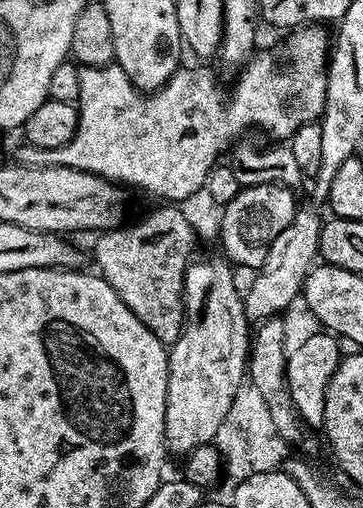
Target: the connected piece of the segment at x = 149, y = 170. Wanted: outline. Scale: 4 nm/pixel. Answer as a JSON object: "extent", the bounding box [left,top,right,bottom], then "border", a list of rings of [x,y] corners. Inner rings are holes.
{"extent":[20,25,331,201],"border":[[[306,25],[290,30],[289,35],[285,39],[285,63],[281,63],[281,59],[277,55],[272,55],[269,51],[258,50],[240,68],[241,71],[237,75],[237,80],[233,83],[233,92],[230,95],[225,95],[223,88],[217,84],[217,79],[208,71],[208,66],[197,65],[201,67],[188,67],[182,65],[177,68],[175,74],[170,77],[167,82],[162,85],[157,91],[150,91],[148,93],[141,91],[131,80],[127,77],[127,73],[123,73],[123,69],[114,61],[108,63],[106,67],[81,67],[78,73],[79,79],[79,95],[77,103],[77,129],[75,137],[71,137],[71,141],[67,141],[67,145],[56,147],[50,151],[44,151],[38,147],[30,147],[28,145],[22,146],[20,162],[25,165],[32,165],[34,167],[70,167],[71,169],[83,169],[95,173],[99,177],[109,179],[113,183],[120,183],[126,188],[134,189],[138,187],[141,191],[146,191],[149,195],[158,195],[158,200],[161,201],[181,201],[177,199],[189,199],[196,191],[200,192],[205,186],[205,178],[209,176],[209,171],[218,166],[219,160],[217,159],[226,154],[242,138],[241,135],[244,131],[249,131],[252,127],[258,127],[261,131],[266,131],[270,135],[270,140],[273,141],[288,141],[293,136],[295,129],[300,129],[303,125],[308,123],[315,123],[320,120],[321,115],[324,113],[325,98],[327,97],[327,75],[326,71],[329,67],[329,57],[331,50],[331,35],[326,28],[321,25]]]}

